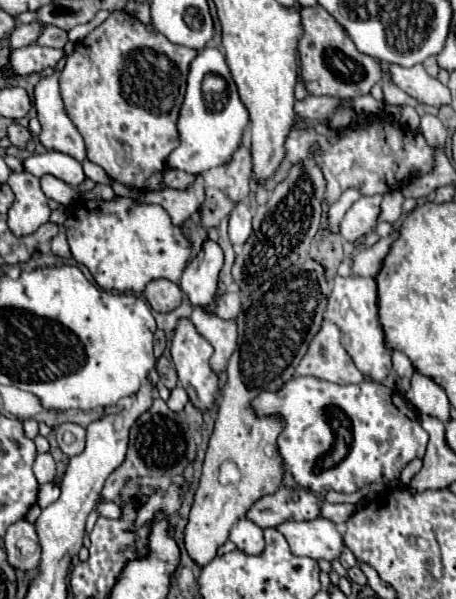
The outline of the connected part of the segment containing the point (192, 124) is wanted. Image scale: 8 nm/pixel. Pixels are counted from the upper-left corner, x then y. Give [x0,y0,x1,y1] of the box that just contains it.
[166,47,248,175]

